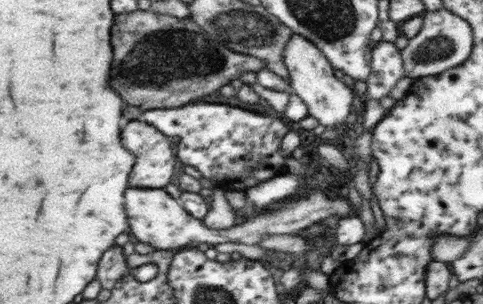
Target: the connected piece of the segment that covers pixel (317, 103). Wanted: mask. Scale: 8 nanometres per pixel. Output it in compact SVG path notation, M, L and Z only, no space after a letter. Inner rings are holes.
M293 34L283 47L282 61L288 72L291 93L297 94L305 104L309 116L313 116L319 125L325 127L345 126L345 119L351 115L349 107L353 101L353 91L333 77L333 69L321 50L309 40L299 34Z

